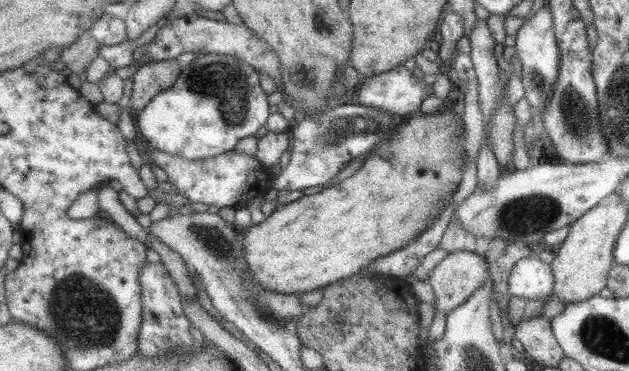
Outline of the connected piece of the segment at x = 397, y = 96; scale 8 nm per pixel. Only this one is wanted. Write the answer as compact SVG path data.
M399 65L393 70L368 77L367 81L358 84L351 98L362 106L374 107L393 116L405 118L417 114L422 100L430 95L432 95L432 85L414 77L403 65Z

